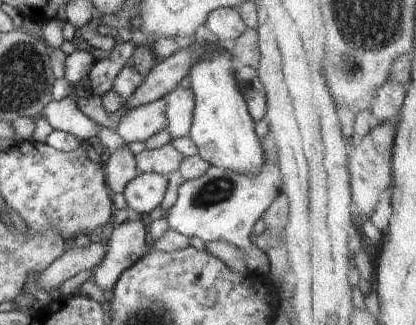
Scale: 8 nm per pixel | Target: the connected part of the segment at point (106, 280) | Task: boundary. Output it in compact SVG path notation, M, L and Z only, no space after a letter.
M133 216L130 221L115 225L107 242L107 256L92 270L91 279L103 292L113 290L121 274L147 254L148 231L146 217Z

